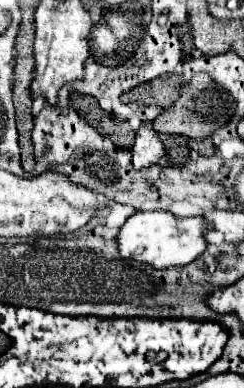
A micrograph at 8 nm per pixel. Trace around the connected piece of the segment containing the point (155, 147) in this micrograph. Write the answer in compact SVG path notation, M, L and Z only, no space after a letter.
M141 124L139 126L131 152L133 152L133 166L135 168L151 166L159 160L159 156L165 154L163 142L161 142L159 134L153 130L151 124Z

